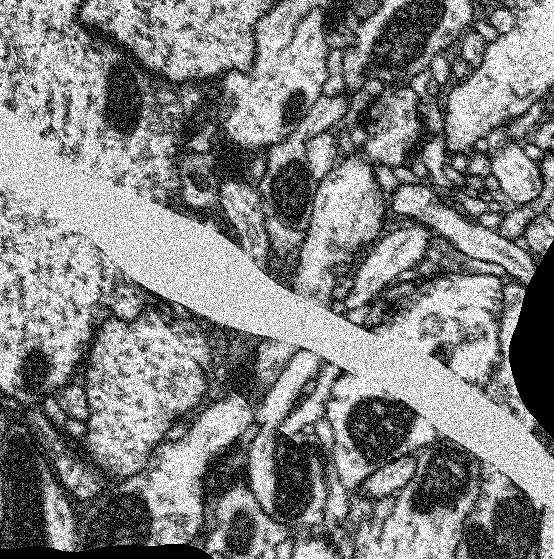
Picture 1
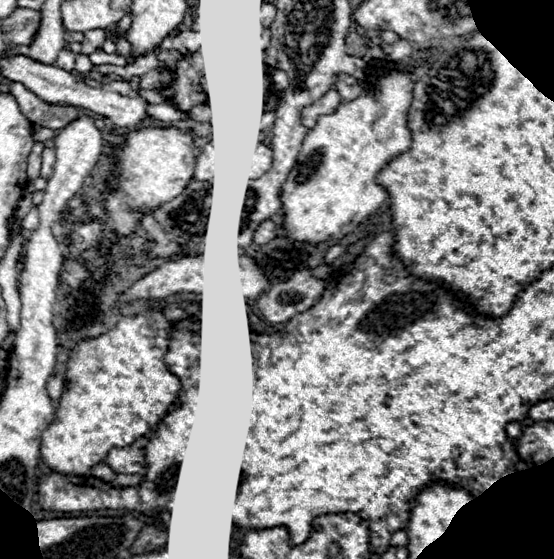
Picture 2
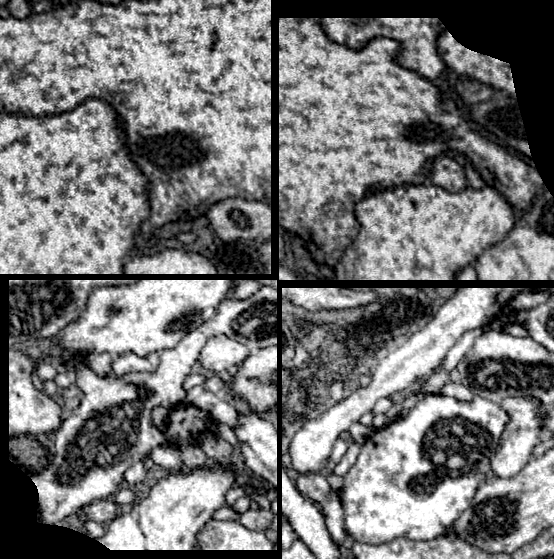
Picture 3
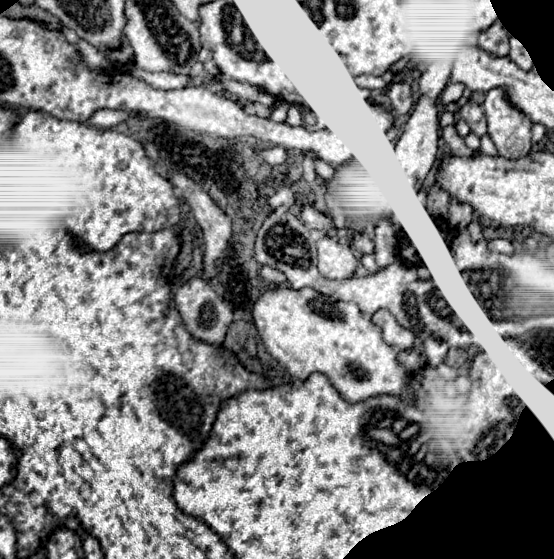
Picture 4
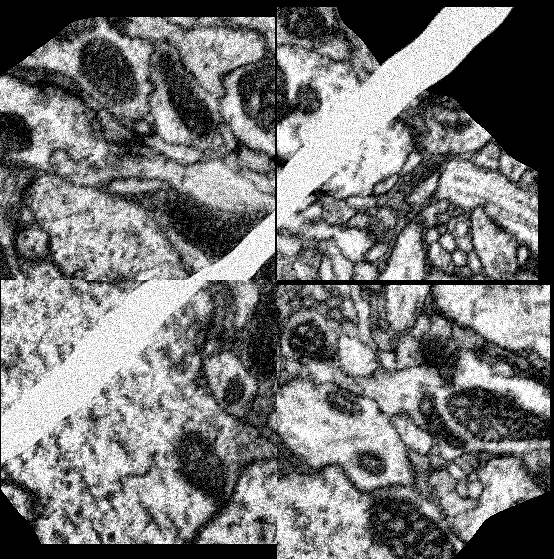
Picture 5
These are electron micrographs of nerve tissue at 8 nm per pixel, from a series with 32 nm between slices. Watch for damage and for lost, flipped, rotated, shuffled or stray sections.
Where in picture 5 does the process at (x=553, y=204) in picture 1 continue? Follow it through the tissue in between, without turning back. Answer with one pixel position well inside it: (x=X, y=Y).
(x=514, y=166)

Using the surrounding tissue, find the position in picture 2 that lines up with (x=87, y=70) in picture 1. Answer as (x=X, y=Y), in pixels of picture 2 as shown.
(x=449, y=331)

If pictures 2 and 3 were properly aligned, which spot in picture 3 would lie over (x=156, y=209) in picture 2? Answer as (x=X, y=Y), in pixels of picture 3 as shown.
(x=288, y=359)

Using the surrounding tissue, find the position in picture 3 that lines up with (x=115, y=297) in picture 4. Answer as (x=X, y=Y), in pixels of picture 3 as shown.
(x=312, y=189)

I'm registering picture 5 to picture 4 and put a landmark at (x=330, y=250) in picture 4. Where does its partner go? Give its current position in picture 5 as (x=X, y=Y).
(x=352, y=347)

